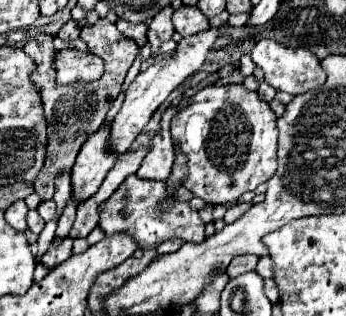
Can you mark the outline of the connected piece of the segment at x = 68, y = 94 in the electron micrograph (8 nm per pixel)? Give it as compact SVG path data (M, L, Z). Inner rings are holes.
M101 18L97 24L81 30L81 40L87 44L91 54L95 54L103 60L103 64L105 64L103 76L97 82L77 82L77 84L61 86L55 80L55 54L57 54L57 50L53 48L53 38L55 38L53 34L37 34L37 36L31 36L23 46L23 50L33 58L35 66L37 66L29 78L33 80L33 84L41 92L41 100L43 100L43 108L45 108L45 120L47 120L47 128L49 128L45 164L43 164L41 172L37 174L35 184L33 184L35 192L41 196L41 200L53 198L55 176L71 170L71 166L75 164L75 158L77 158L81 146L85 144L87 136L101 128L105 114L109 112L113 100L121 92L127 70L131 68L133 60L139 54L139 46L135 40L123 36L115 28L115 24L111 24L107 18Z

